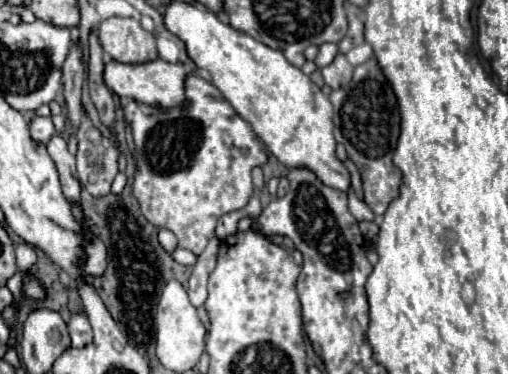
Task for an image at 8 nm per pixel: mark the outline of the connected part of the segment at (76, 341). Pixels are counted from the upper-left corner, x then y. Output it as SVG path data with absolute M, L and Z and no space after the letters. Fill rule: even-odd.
M73 314L67 326L69 326L69 336L71 336L71 346L81 348L81 346L87 346L93 340L89 320L83 314Z

